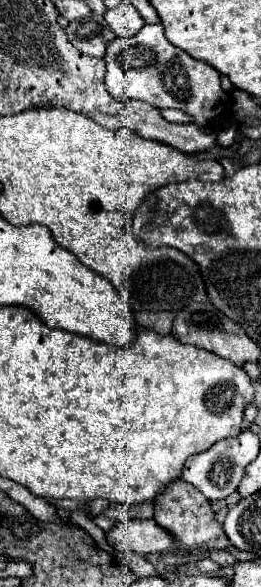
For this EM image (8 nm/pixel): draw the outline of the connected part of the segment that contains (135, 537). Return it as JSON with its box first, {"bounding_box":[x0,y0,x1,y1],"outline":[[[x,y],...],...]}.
{"bounding_box":[106,520,174,554],"outline":[[[130,520],[118,522],[112,530],[108,530],[106,540],[122,550],[130,550],[132,554],[156,554],[170,550],[174,546],[174,538],[154,524],[154,520]]]}

